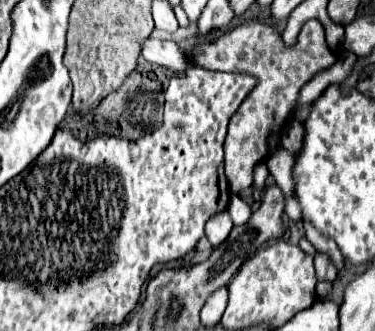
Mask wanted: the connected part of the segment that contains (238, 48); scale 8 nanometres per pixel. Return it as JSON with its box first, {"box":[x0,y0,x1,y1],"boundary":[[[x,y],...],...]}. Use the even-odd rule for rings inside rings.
{"box":[193,20,337,192],"boundary":[[[245,20],[243,24],[235,26],[233,30],[225,32],[219,40],[211,42],[211,44],[203,44],[199,48],[193,50],[193,56],[197,56],[197,66],[203,66],[207,70],[221,70],[221,72],[243,72],[253,76],[259,82],[259,94],[251,94],[247,96],[239,110],[231,116],[227,129],[227,138],[225,138],[225,176],[229,180],[229,186],[233,192],[241,192],[245,188],[249,188],[253,184],[253,166],[263,162],[267,158],[267,138],[271,132],[279,132],[285,124],[285,120],[291,114],[291,108],[295,104],[297,92],[299,88],[319,70],[329,68],[337,56],[329,50],[327,42],[325,42],[325,28],[319,20],[309,20],[303,24],[303,30],[299,32],[299,42],[297,46],[289,48],[283,44],[281,34],[263,22],[255,22],[255,20]]]}

